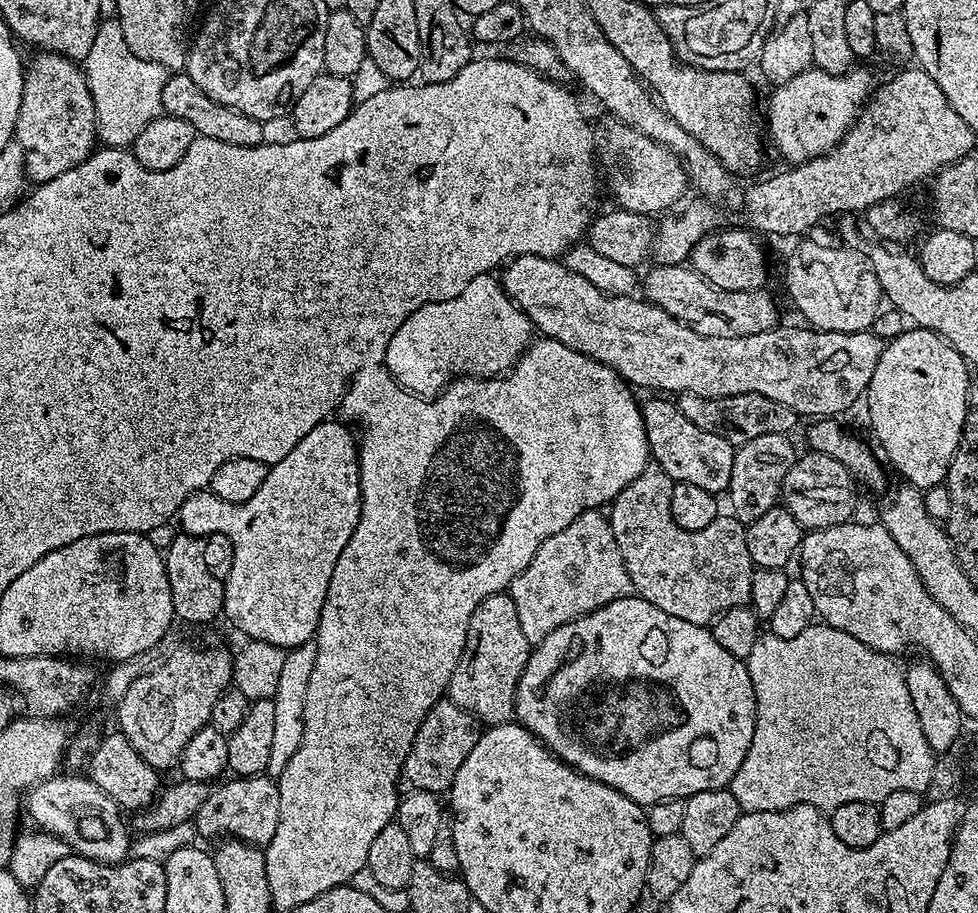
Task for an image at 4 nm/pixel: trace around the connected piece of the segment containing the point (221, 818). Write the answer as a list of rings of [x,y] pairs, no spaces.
[[[267,774],[228,779],[220,782],[225,784],[217,783],[217,788],[213,787],[209,791],[206,802],[202,802],[196,811],[194,825],[196,824],[197,830],[204,836],[220,838],[227,834],[253,846],[268,845],[270,838],[274,838],[274,830],[278,828],[279,783]]]

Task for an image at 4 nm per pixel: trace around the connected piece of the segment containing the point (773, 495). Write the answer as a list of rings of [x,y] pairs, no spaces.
[[[783,433],[759,435],[735,449],[726,499],[730,504],[731,515],[741,524],[753,524],[758,518],[762,518],[762,514],[777,505],[785,476],[796,459],[796,453],[788,439],[790,438]]]

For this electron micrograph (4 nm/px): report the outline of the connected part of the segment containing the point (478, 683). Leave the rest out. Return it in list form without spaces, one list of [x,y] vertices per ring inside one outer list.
[[[507,591],[495,592],[490,598],[482,598],[470,614],[470,622],[466,630],[466,646],[462,650],[462,658],[458,658],[458,666],[454,666],[454,674],[450,674],[447,699],[453,700],[462,710],[475,716],[481,725],[506,724],[513,719],[516,710],[516,687],[522,678],[522,670],[528,661],[530,645],[526,634],[522,634],[522,626],[518,626],[518,612],[514,610],[514,602]]]

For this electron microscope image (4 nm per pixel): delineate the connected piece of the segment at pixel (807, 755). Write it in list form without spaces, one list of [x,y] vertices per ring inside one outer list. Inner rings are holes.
[[[823,622],[813,623],[811,628],[802,630],[794,638],[778,638],[771,634],[756,637],[748,659],[750,682],[754,686],[756,699],[756,725],[754,738],[750,742],[750,750],[746,750],[746,758],[742,758],[742,766],[738,766],[738,774],[734,774],[730,790],[744,812],[773,812],[786,810],[795,804],[809,804],[819,808],[825,814],[831,814],[838,806],[846,802],[866,802],[879,805],[886,794],[894,794],[894,790],[914,790],[924,794],[930,784],[931,771],[934,770],[937,757],[932,751],[930,742],[922,734],[922,726],[918,726],[918,714],[914,714],[914,706],[910,702],[910,690],[906,690],[904,672],[895,664],[893,657],[886,652],[879,652],[846,634],[837,628],[829,628]]]

